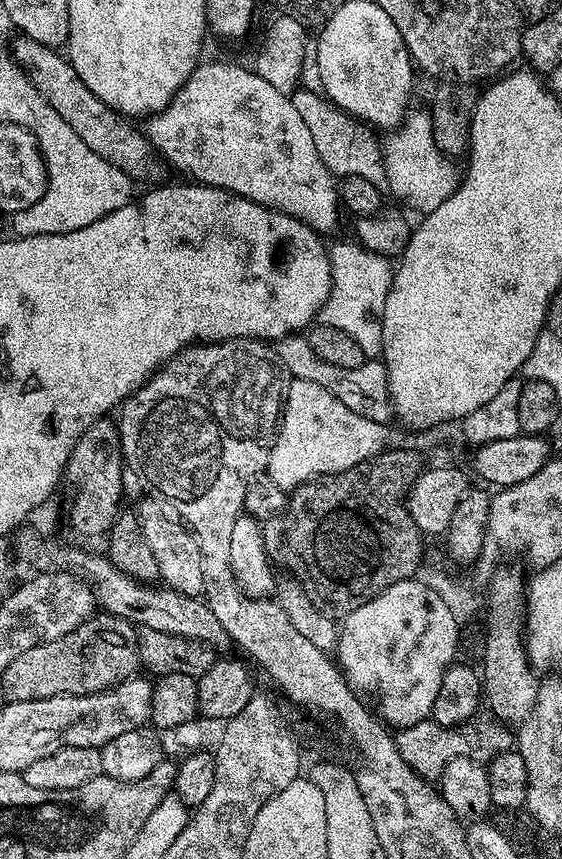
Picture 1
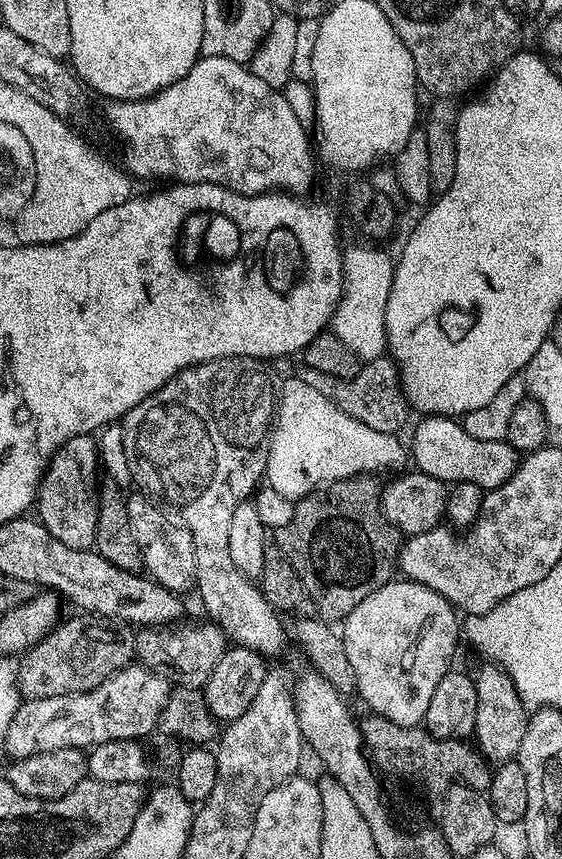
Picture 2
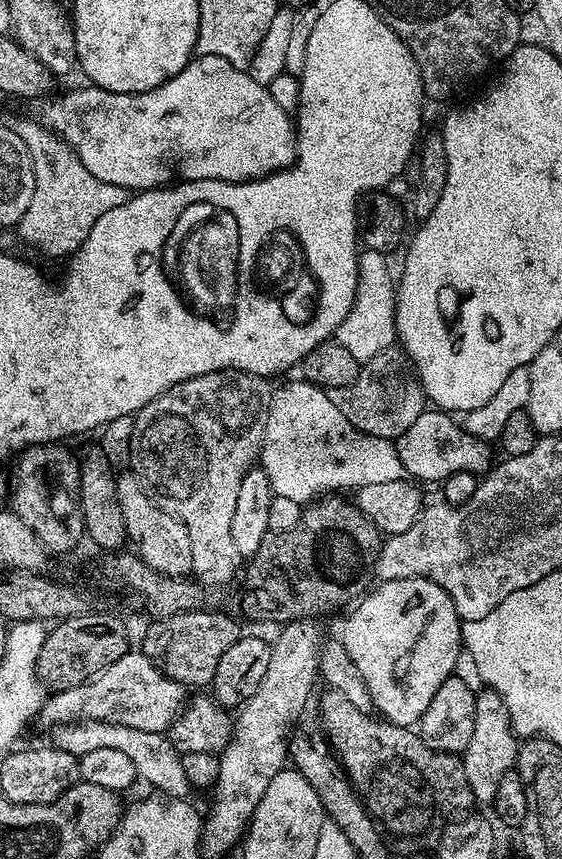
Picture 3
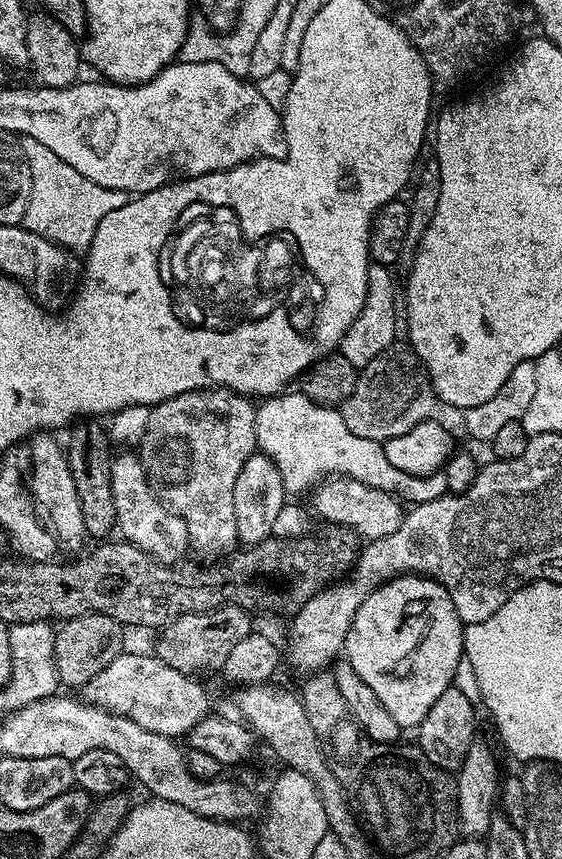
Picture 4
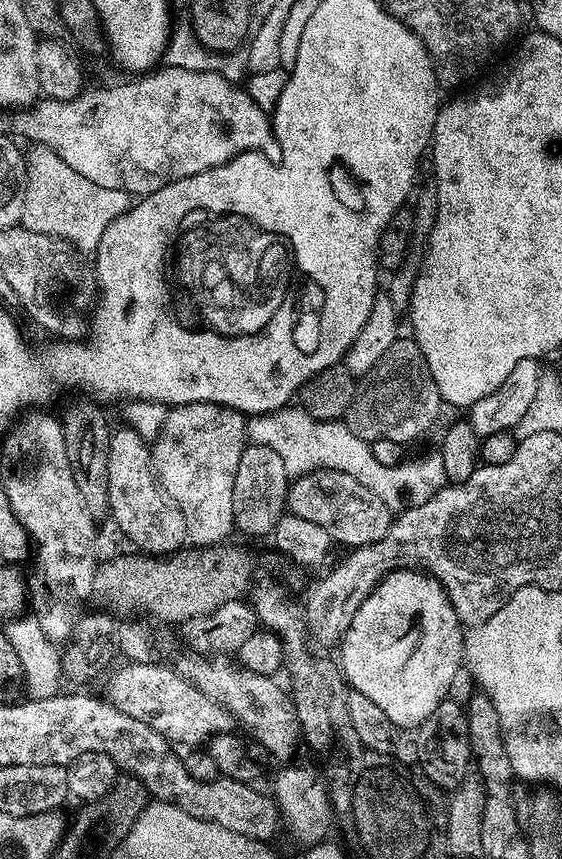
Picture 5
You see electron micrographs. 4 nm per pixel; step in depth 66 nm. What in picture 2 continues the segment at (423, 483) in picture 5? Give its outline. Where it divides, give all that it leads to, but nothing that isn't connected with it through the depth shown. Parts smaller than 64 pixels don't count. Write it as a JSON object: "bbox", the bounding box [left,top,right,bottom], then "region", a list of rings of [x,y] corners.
{"bbox":[264,380,406,501],"region":[[[292,380],[282,390],[288,393],[288,410],[281,409],[273,419],[264,471],[267,487],[278,490],[278,494],[298,501],[321,484],[403,466],[406,448],[400,445],[397,433],[370,430],[370,426],[350,418],[326,394],[318,394],[311,382]]]}

